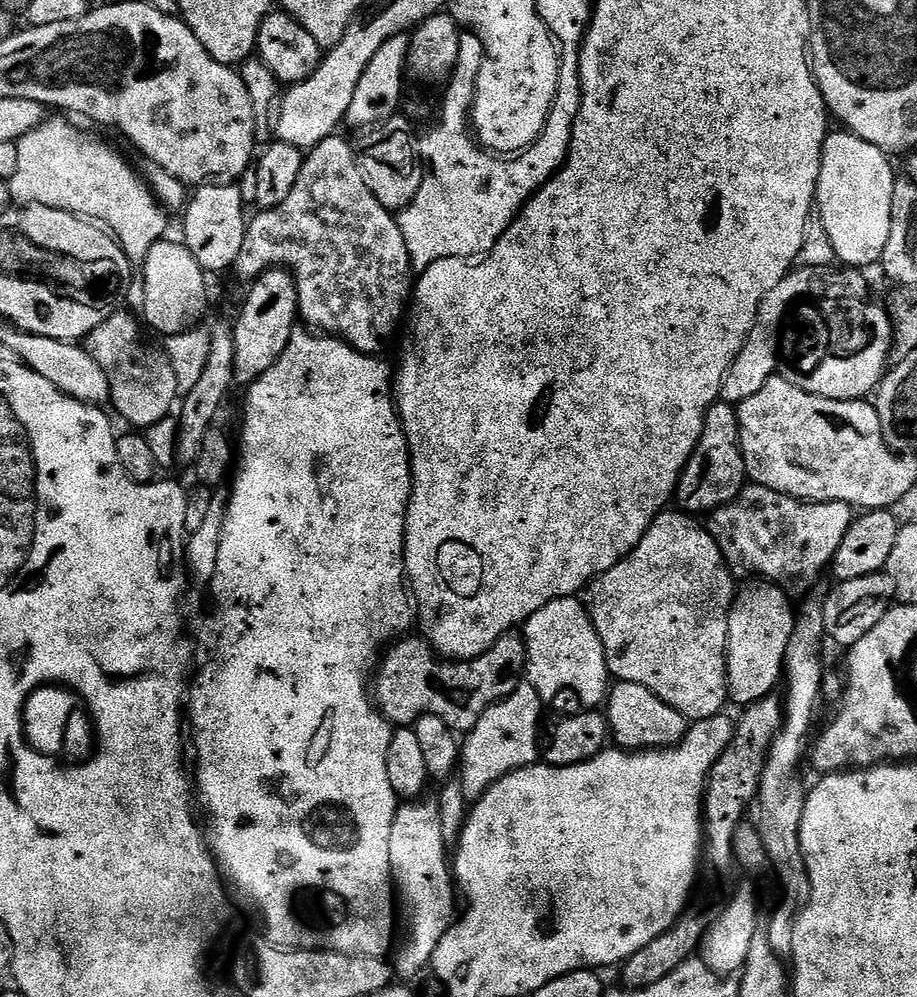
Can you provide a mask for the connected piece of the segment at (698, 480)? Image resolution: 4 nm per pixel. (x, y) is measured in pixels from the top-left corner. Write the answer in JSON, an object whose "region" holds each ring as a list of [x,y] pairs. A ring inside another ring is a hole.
{"region":[[[717,402],[707,409],[702,420],[704,433],[700,441],[695,441],[684,471],[678,477],[678,493],[684,500],[693,500],[696,504],[712,510],[721,503],[719,492],[724,492],[736,476],[740,464],[738,449],[738,425],[734,419],[734,408],[731,403]],[[705,418],[705,420],[704,420]],[[696,448],[696,449],[695,449]]]}

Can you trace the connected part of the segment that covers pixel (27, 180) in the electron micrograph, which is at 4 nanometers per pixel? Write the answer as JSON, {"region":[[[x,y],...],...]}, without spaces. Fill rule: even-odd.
{"region":[[[67,119],[44,123],[37,123],[15,141],[17,166],[7,181],[13,201],[50,206],[100,226],[105,224],[107,231],[128,250],[147,249],[165,235],[157,197],[153,193],[152,197],[132,177],[131,170],[106,145],[71,128]]]}

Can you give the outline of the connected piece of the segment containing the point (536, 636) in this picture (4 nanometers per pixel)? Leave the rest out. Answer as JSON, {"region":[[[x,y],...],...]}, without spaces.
{"region":[[[561,598],[546,602],[540,608],[534,609],[523,621],[524,628],[524,672],[528,675],[531,691],[535,693],[541,701],[547,702],[555,696],[560,696],[563,692],[569,692],[572,696],[577,696],[584,703],[584,706],[596,706],[596,703],[603,701],[606,696],[606,685],[610,680],[609,673],[598,647],[598,641],[591,631],[580,621],[580,616],[576,613],[575,599]]]}

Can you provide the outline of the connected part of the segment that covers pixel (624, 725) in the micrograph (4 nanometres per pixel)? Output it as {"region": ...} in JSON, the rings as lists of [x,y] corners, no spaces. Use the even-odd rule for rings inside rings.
{"region":[[[618,682],[609,689],[606,696],[605,720],[611,730],[611,739],[617,747],[627,747],[632,750],[649,748],[670,748],[672,744],[679,745],[683,741],[683,733],[688,726],[687,719],[661,702],[656,695],[644,690],[640,684]],[[629,740],[628,744],[625,744]]]}

